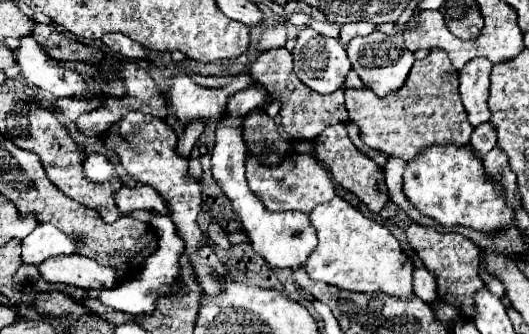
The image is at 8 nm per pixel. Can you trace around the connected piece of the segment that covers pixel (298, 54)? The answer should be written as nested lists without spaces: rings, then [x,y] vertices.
[[[310,27],[300,31],[292,57],[294,57],[294,73],[298,75],[298,79],[322,95],[334,93],[336,89],[342,89],[344,79],[346,79],[348,71],[352,69],[352,63],[348,61],[348,55],[346,55],[344,47],[338,43],[338,39],[324,37]]]

